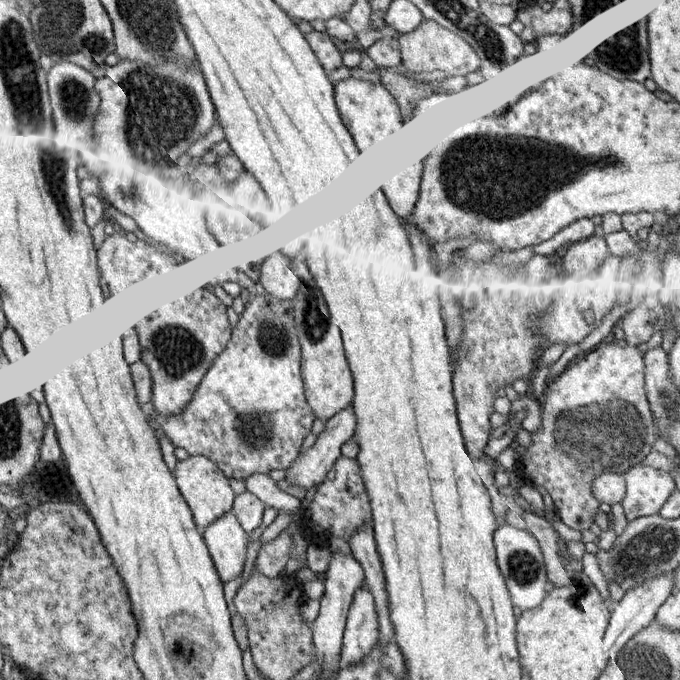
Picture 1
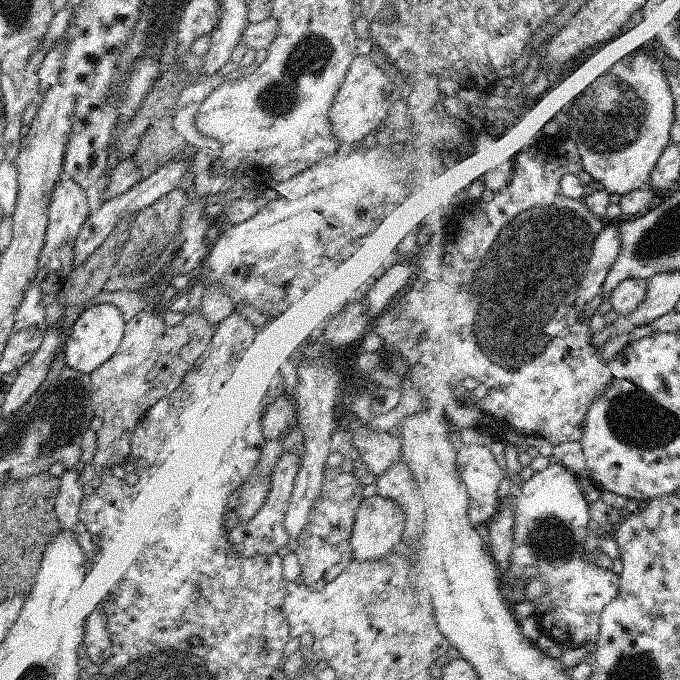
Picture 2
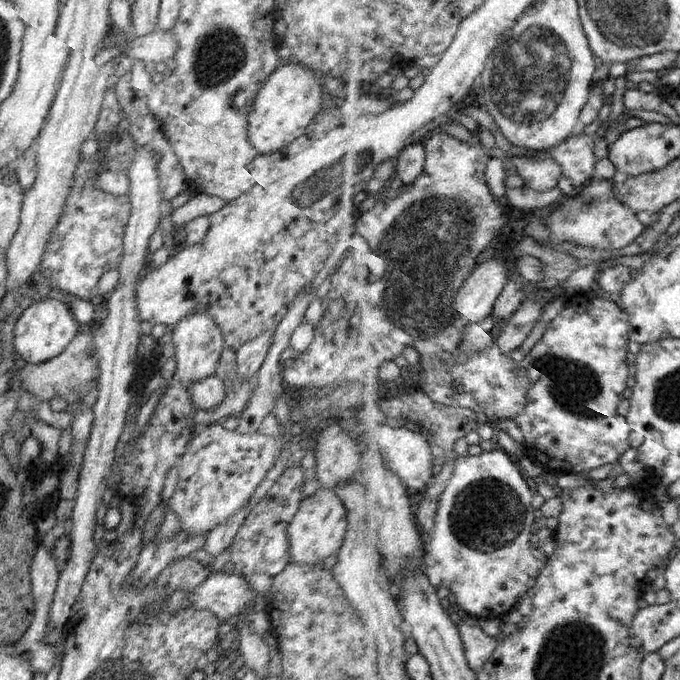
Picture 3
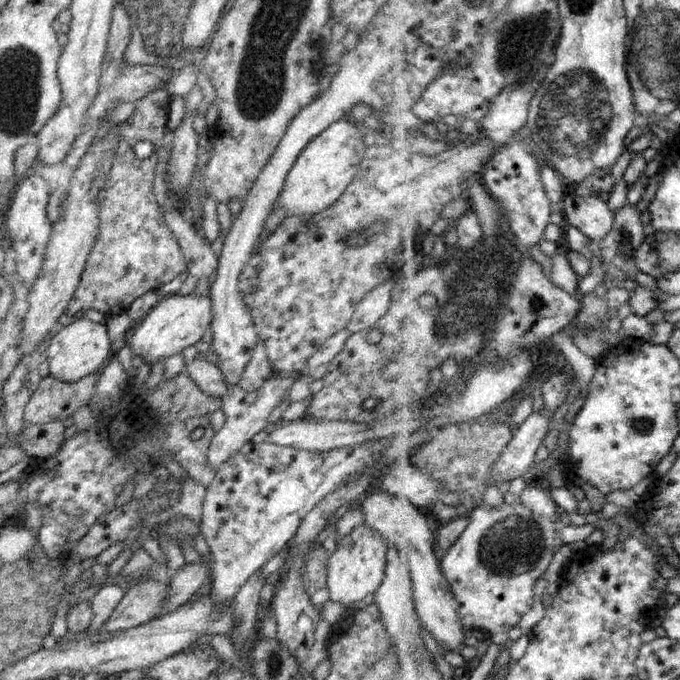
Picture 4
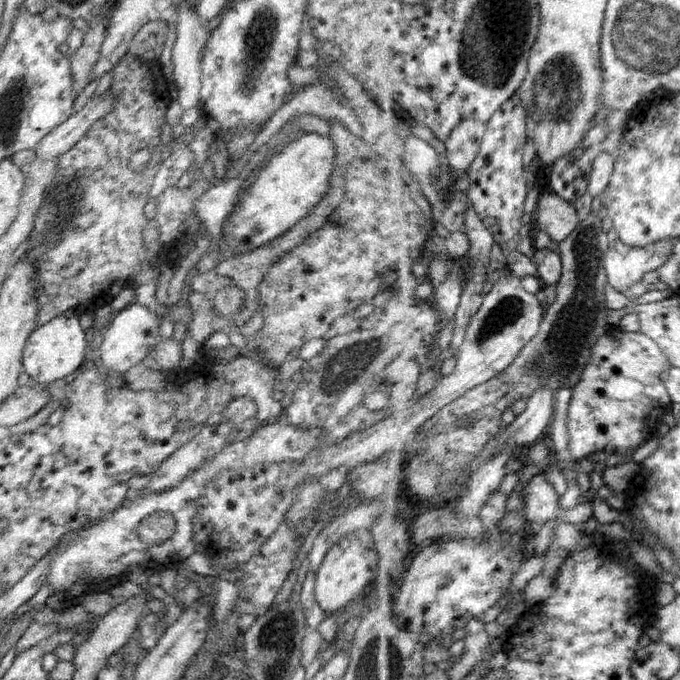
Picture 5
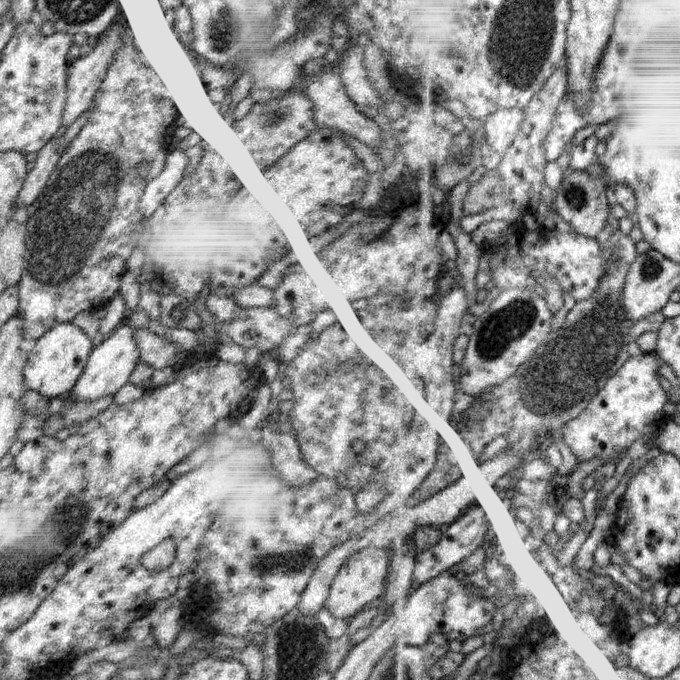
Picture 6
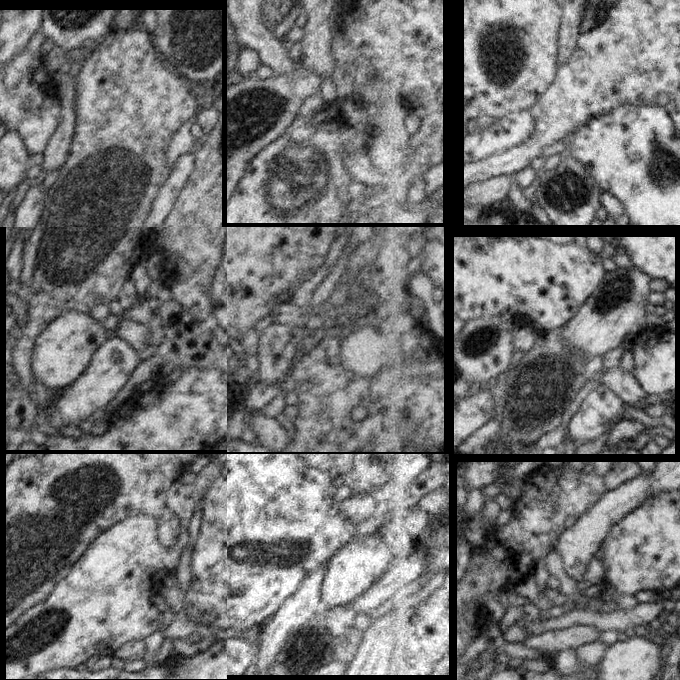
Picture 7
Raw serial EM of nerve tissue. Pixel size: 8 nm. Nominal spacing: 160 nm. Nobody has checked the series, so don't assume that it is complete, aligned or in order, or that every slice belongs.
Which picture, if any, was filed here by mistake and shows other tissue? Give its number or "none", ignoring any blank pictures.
1

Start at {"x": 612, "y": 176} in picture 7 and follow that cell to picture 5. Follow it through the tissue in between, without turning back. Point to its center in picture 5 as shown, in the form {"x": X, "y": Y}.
{"x": 676, "y": 170}

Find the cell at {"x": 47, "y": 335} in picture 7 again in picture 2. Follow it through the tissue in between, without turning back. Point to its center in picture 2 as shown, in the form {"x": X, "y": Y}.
{"x": 95, "y": 337}

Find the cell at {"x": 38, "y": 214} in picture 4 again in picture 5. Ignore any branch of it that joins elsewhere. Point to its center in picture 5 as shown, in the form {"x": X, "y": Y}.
{"x": 7, "y": 186}

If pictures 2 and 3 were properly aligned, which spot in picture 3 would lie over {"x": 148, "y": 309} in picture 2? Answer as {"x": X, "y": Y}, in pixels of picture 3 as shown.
{"x": 101, "y": 314}

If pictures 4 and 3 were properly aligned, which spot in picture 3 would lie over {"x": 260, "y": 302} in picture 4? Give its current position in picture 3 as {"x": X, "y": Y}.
{"x": 228, "y": 273}

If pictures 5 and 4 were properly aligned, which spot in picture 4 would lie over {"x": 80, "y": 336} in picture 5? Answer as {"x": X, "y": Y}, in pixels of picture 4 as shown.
{"x": 100, "y": 338}

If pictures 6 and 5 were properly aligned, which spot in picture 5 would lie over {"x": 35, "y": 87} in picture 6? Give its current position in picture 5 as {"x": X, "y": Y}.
{"x": 37, "y": 89}

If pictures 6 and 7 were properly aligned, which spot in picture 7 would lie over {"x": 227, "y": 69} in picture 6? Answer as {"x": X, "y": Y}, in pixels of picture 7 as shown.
{"x": 203, "y": 84}

